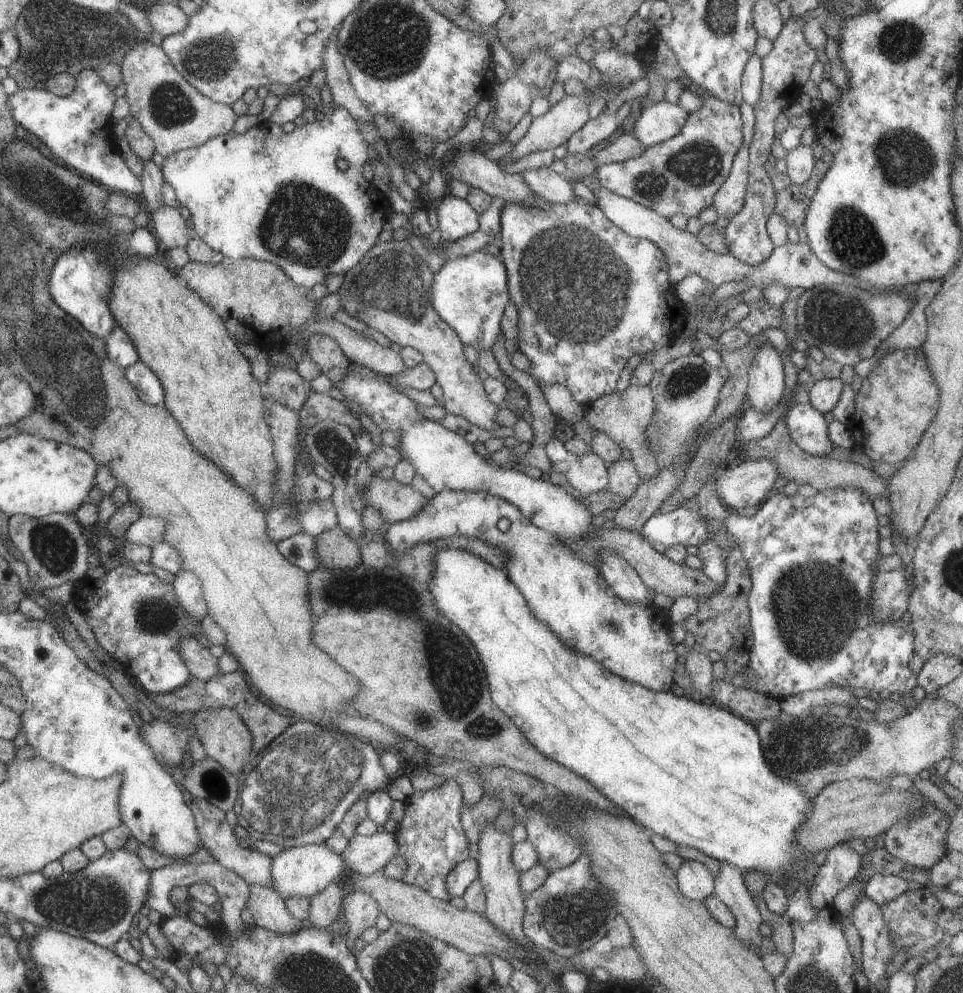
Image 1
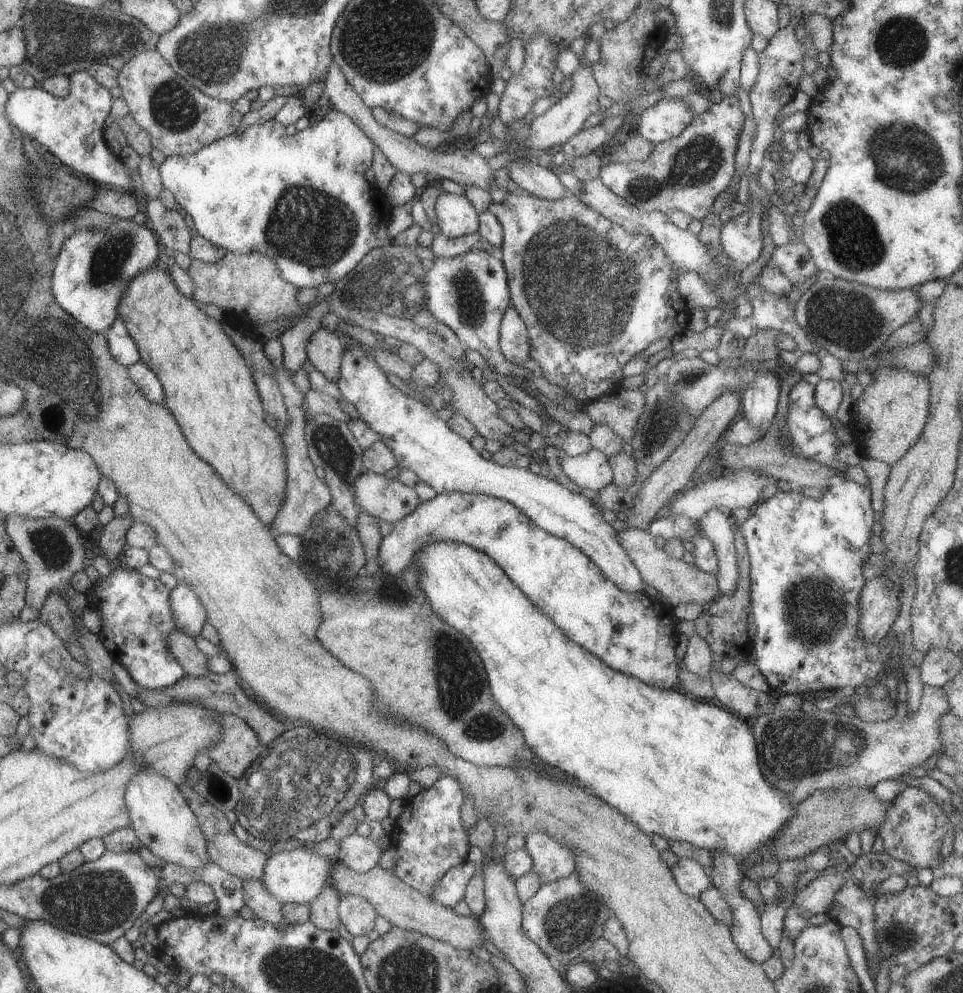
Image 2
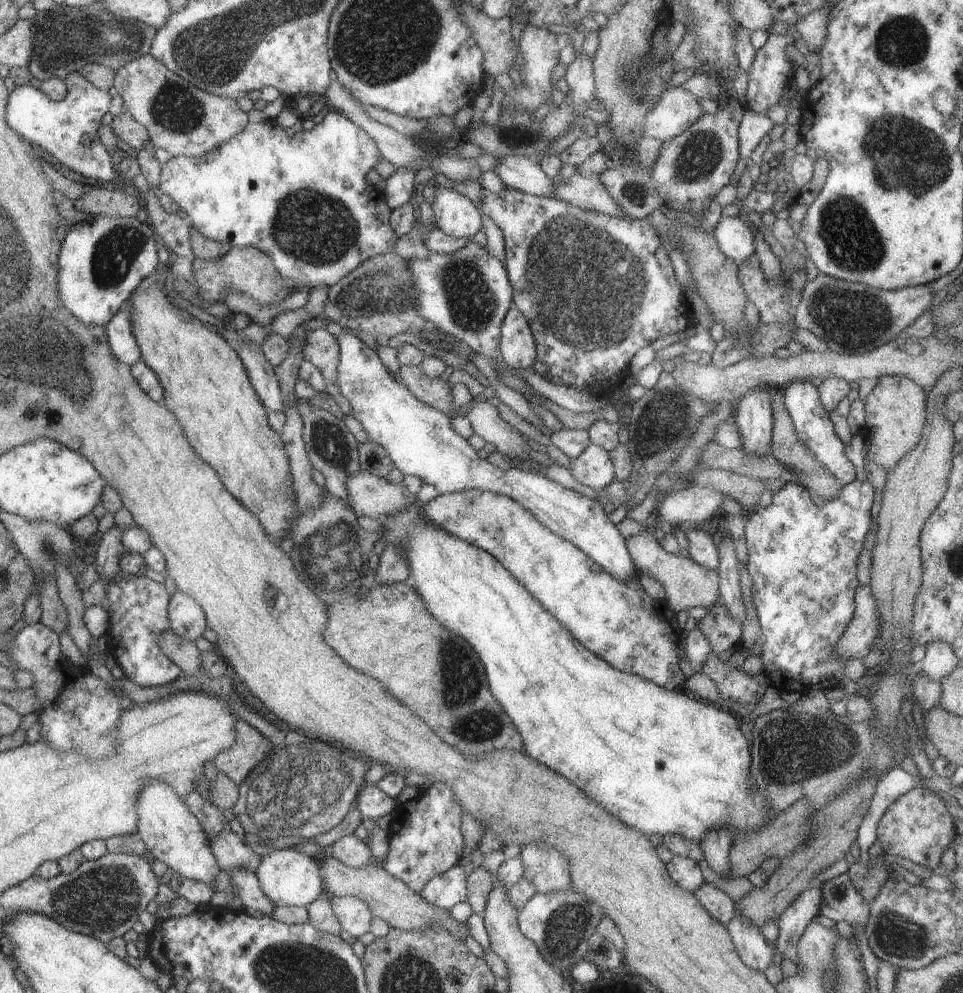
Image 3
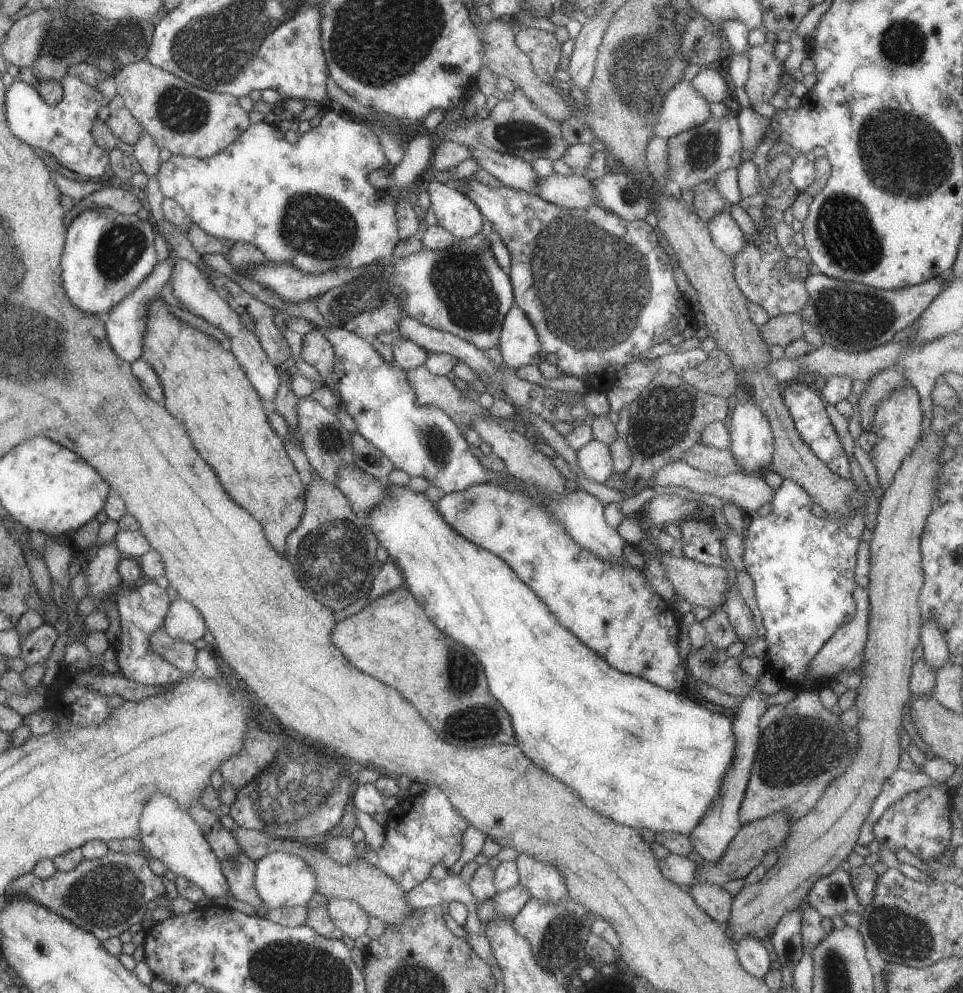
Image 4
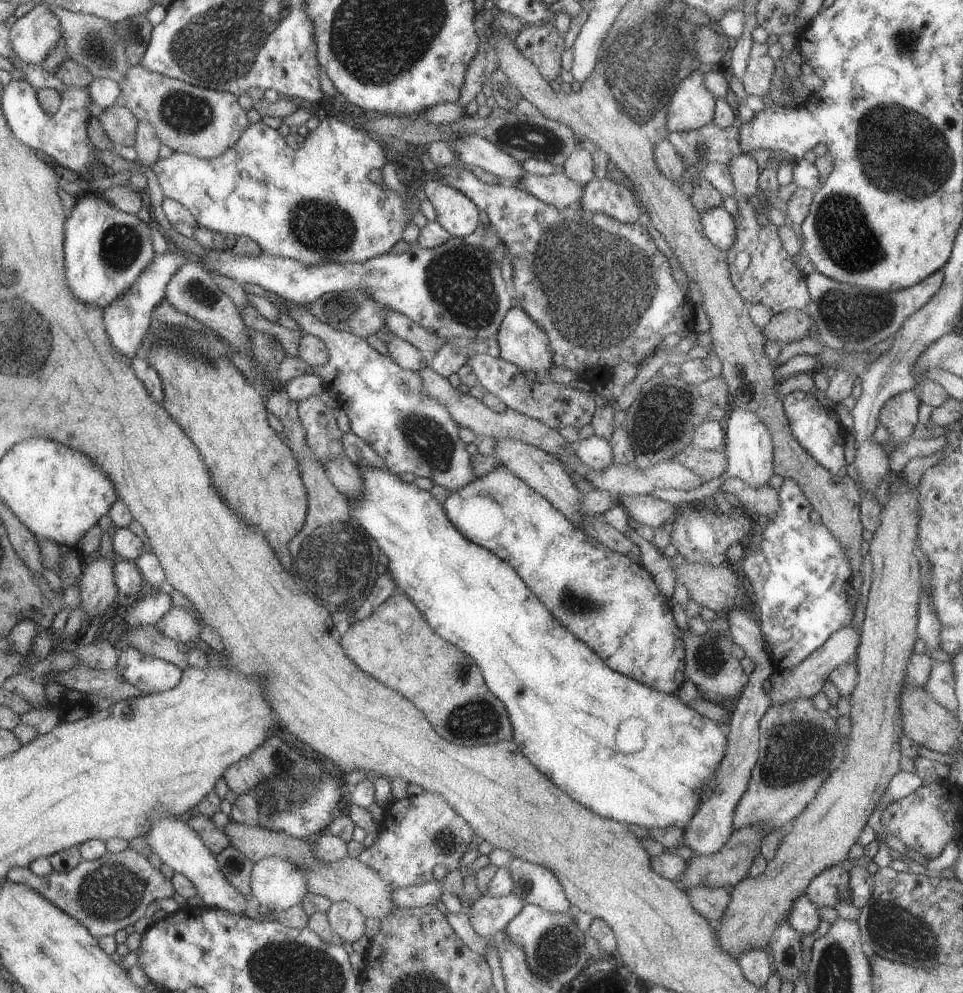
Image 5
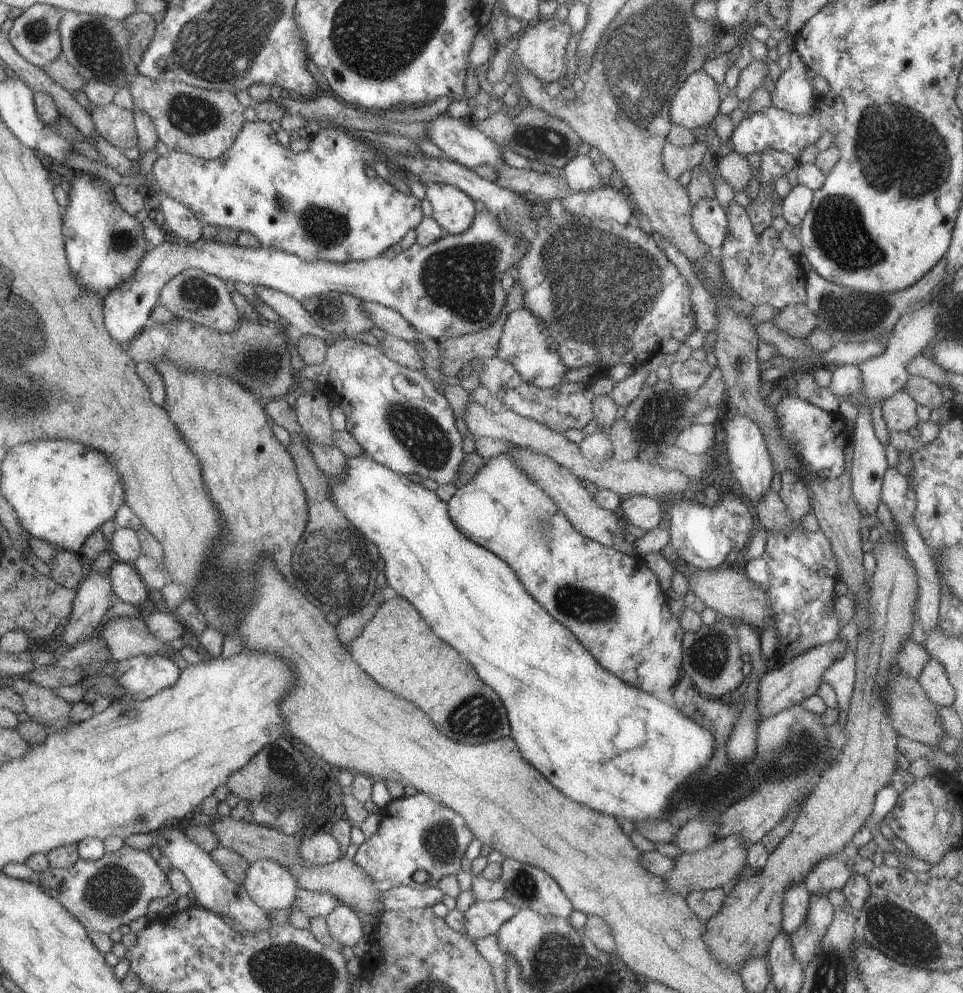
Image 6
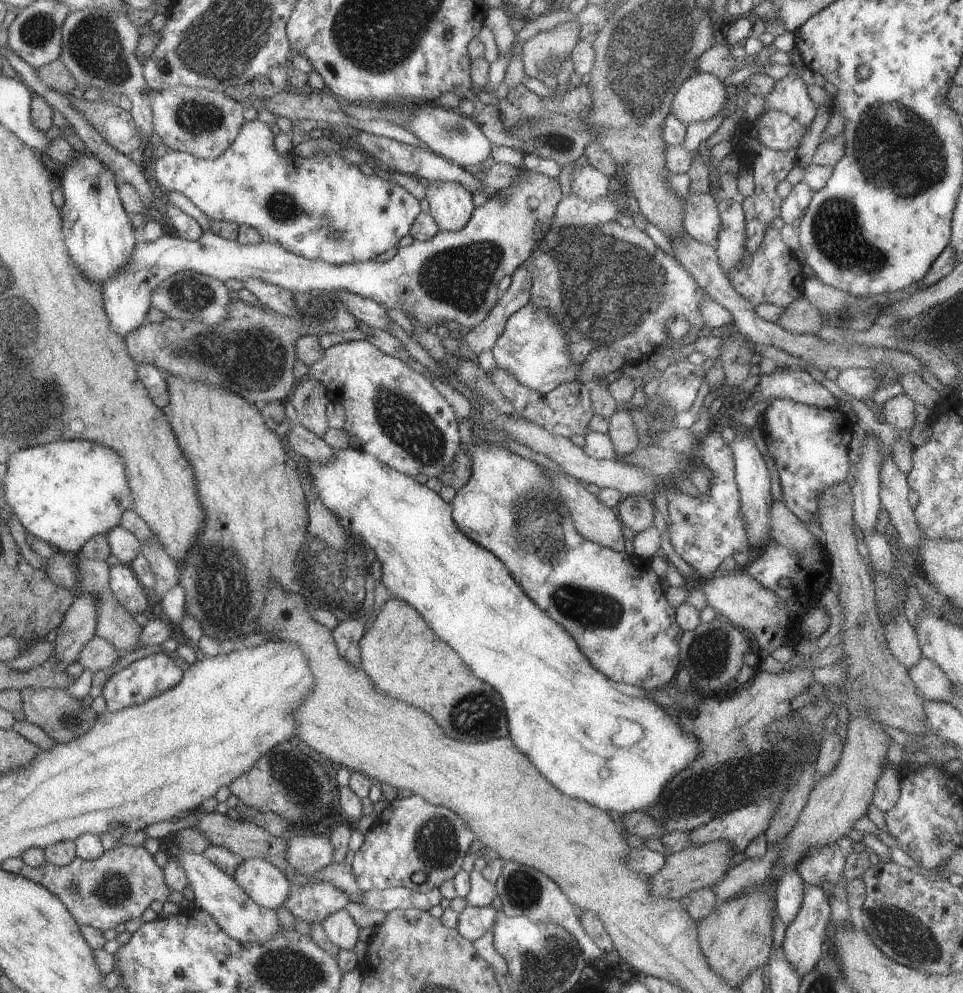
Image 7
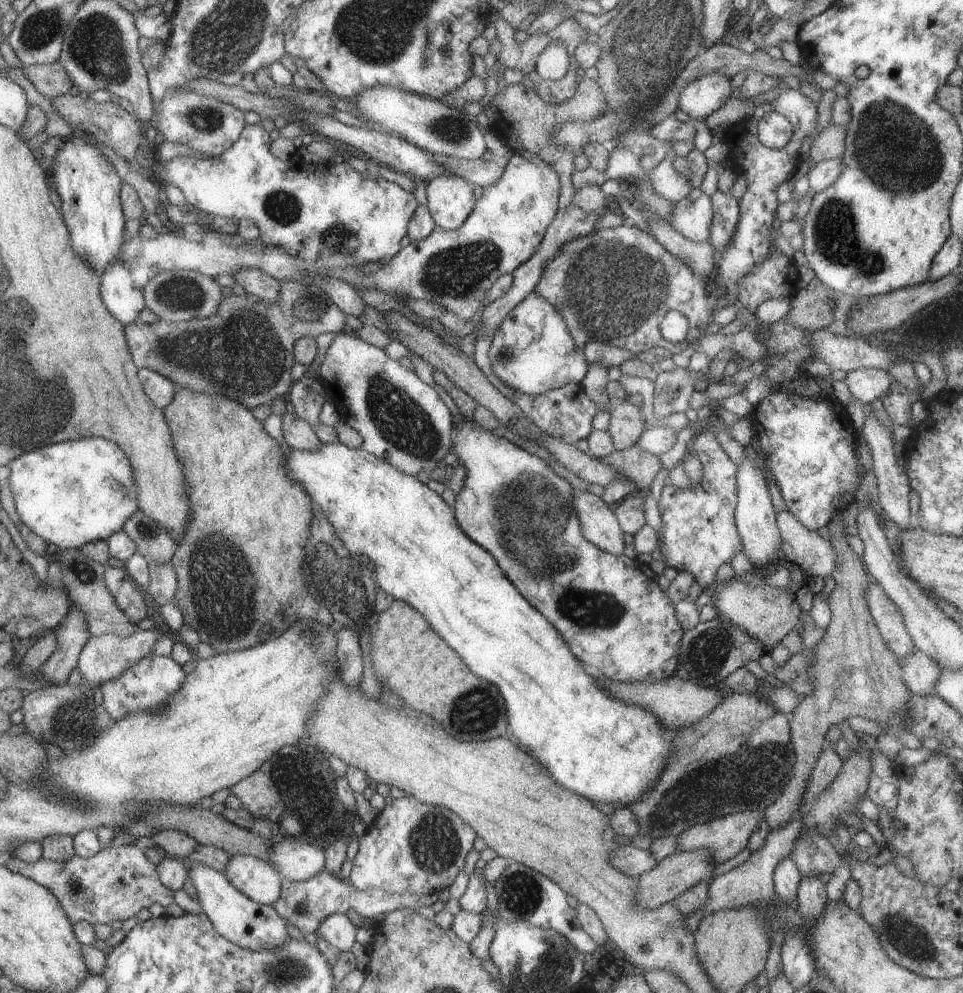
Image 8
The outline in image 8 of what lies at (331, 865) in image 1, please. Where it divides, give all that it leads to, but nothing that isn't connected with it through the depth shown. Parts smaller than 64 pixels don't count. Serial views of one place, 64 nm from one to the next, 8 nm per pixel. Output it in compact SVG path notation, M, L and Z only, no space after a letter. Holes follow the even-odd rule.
M236 855L230 858L223 874L236 890L255 903L271 906L279 899L283 879L267 861Z

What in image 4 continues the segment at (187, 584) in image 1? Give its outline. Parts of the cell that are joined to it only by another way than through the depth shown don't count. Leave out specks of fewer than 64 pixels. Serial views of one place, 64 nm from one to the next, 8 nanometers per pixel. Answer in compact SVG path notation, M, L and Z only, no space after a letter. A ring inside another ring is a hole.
M179 596L170 603L161 627L171 638L185 643L193 643L201 639L206 631L199 610Z

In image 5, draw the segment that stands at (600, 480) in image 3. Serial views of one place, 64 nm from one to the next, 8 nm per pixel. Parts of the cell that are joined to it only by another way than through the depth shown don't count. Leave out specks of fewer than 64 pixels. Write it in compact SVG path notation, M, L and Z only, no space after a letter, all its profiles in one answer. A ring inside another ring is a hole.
M592 435L575 444L575 457L592 472L603 472L612 464L612 451L607 441Z

